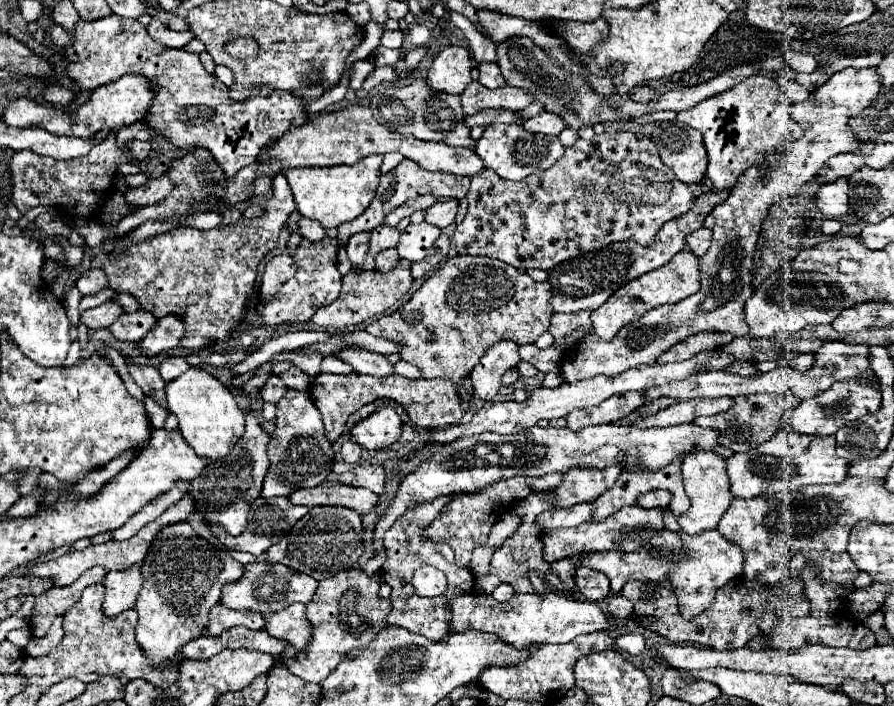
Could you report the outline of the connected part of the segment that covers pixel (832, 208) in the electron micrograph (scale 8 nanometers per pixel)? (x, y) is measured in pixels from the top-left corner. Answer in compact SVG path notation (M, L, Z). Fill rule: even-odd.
M838 179L834 183L822 185L814 195L814 203L826 219L838 219L838 217L846 215L846 211L848 211L848 181Z

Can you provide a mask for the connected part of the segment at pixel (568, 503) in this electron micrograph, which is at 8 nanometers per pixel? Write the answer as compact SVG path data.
M620 465L608 469L570 469L560 487L550 489L554 495L554 507L572 507L578 503L594 503L606 489L610 489L618 475L622 473Z

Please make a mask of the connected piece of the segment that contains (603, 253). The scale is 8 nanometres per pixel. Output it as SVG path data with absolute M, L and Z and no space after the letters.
M708 191L708 193L702 193L692 209L688 213L684 213L682 217L678 219L672 219L668 221L656 235L654 243L648 245L648 247L642 247L634 241L622 241L622 243L616 243L616 245L610 245L606 249L600 249L600 251L592 251L592 253L586 253L586 255L580 255L580 257L574 257L570 261L564 261L560 265L556 265L548 275L548 281L552 285L552 291L554 291L554 297L550 301L550 305L554 307L554 311L562 311L562 313L576 313L576 311L582 311L582 309L596 309L600 307L614 291L618 291L622 285L626 285L628 281L648 273L648 271L654 271L662 265L666 265L676 253L680 253L686 245L686 235L700 229L704 225L704 219L706 215L718 205L722 203L724 199L728 197L728 193L724 191Z

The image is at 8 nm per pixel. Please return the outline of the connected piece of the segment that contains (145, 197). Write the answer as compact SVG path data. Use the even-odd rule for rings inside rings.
M162 175L158 179L148 179L142 187L130 189L124 195L124 199L132 207L146 207L162 201L172 189L174 189L174 183L168 179L168 175Z

